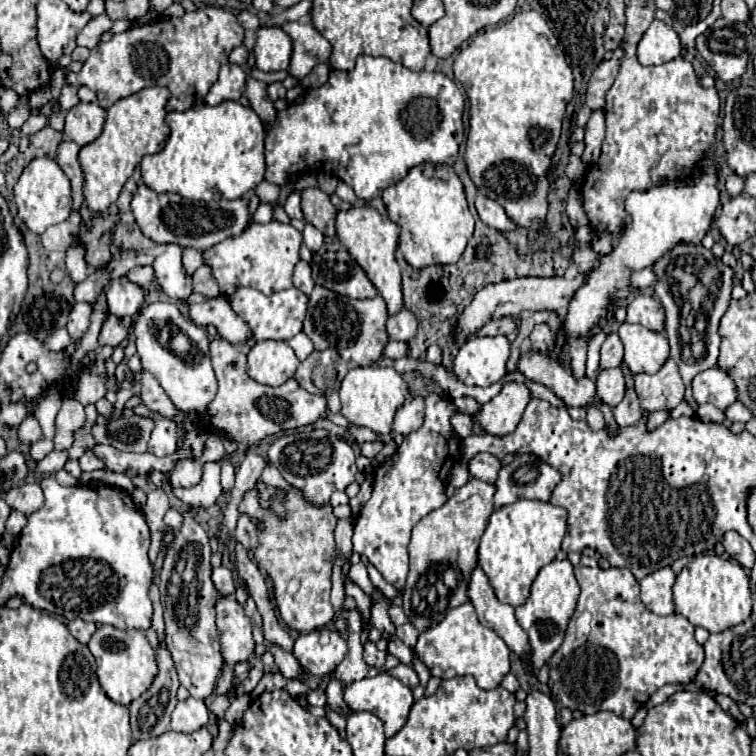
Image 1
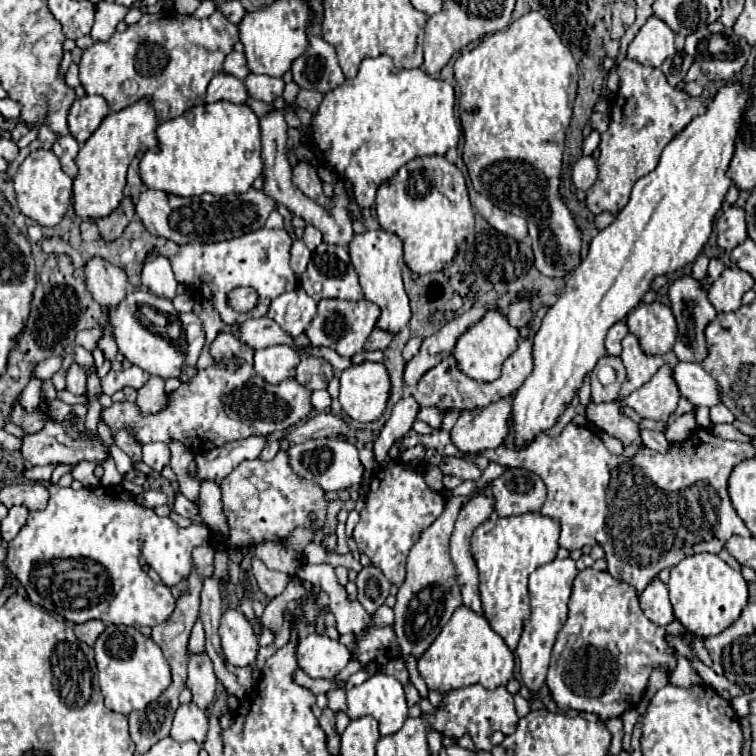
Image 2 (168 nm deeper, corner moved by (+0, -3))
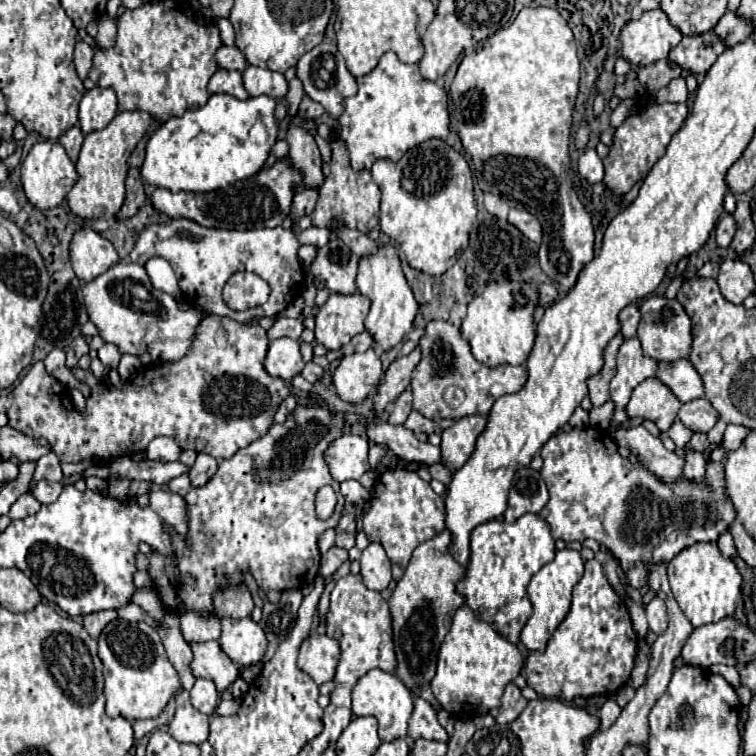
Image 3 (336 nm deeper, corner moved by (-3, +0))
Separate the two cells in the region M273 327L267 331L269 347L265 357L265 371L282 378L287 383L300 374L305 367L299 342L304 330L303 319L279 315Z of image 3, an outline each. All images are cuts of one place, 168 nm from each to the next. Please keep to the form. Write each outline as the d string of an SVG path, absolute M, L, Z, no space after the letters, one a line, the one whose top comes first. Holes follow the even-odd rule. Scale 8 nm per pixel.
M282 315L276 318L272 326L273 327L267 331L267 337L270 341L277 340L277 338L281 337L300 340L304 330L302 318L290 318Z
M281 337L269 341L269 347L265 357L265 371L271 376L282 378L287 383L300 374L305 367L298 340Z

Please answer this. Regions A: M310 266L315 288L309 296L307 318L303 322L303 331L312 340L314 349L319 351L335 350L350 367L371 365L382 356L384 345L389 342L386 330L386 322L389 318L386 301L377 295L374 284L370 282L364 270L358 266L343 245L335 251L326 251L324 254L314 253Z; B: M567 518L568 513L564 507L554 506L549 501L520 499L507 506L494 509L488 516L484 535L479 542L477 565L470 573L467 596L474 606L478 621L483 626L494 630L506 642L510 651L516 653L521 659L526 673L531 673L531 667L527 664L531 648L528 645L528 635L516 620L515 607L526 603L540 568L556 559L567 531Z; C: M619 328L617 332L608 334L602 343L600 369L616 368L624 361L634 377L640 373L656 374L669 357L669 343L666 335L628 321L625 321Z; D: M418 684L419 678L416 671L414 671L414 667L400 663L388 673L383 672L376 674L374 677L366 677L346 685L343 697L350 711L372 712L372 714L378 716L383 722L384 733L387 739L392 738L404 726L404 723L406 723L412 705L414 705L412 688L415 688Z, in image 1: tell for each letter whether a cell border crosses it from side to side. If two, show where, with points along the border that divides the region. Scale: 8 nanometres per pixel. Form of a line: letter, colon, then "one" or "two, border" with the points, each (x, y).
A: two, border (315, 285), (321, 285), (342, 295), (355, 298), (367, 298), (377, 295)
B: two, border (477, 565), (487, 577), (493, 593), (502, 602), (509, 603), (514, 607)
C: two, border (617, 332), (622, 343), (623, 360)
D: two, border (388, 673), (397, 677), (411, 689)

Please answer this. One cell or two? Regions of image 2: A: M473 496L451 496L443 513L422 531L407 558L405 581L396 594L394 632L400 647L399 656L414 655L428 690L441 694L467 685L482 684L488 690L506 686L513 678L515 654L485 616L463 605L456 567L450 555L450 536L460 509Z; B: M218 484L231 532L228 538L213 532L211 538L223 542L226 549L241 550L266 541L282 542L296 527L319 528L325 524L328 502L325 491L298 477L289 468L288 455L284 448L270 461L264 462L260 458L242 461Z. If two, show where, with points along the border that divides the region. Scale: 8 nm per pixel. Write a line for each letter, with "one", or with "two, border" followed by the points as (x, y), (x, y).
A: two, border (462, 605), (451, 615), (418, 658)
B: one

